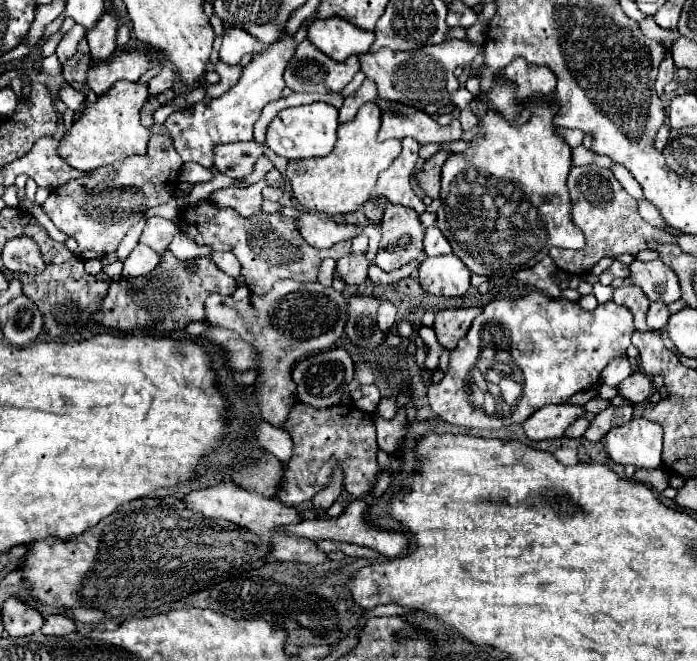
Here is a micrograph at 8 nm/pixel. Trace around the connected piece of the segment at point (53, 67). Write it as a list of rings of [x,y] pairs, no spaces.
[[[47,56],[47,58],[43,58],[41,70],[43,70],[45,74],[51,74],[51,76],[59,76],[59,74],[61,74],[61,64],[59,64],[57,56]]]

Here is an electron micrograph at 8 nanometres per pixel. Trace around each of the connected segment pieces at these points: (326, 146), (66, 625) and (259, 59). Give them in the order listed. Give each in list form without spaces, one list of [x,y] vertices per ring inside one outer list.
[[[313,102],[307,106],[285,108],[271,120],[267,128],[267,146],[287,160],[327,156],[335,148],[337,128],[339,128],[339,110],[327,102]]]
[[[53,614],[45,620],[41,632],[51,634],[51,636],[65,636],[65,634],[75,632],[75,622],[63,614]]]
[[[283,34],[277,42],[253,54],[251,62],[243,66],[239,82],[223,96],[219,98],[207,96],[203,102],[189,104],[185,110],[177,110],[165,120],[165,130],[171,134],[175,150],[179,152],[183,162],[197,162],[209,168],[213,166],[213,148],[217,144],[253,140],[253,124],[257,122],[265,104],[281,98],[281,92],[285,88],[283,70],[287,62],[293,58],[295,48],[297,48],[295,38],[291,34]]]

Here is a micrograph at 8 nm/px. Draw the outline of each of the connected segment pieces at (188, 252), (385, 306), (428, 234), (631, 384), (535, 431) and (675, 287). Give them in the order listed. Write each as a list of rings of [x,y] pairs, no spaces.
[[[178,232],[172,239],[168,249],[181,260],[193,259],[197,257],[210,257],[212,248],[207,245],[198,245],[187,238],[183,232]]]
[[[383,300],[381,306],[379,306],[379,328],[381,328],[385,334],[391,332],[393,324],[395,324],[395,314],[397,314],[395,306],[393,306],[391,302]]]
[[[429,226],[425,230],[425,254],[441,256],[441,254],[449,254],[449,252],[451,252],[451,244],[443,236],[443,232],[439,232],[437,226]]]
[[[633,372],[629,378],[619,382],[617,386],[619,396],[629,400],[631,404],[641,404],[653,394],[653,378],[647,376],[645,372]]]
[[[551,404],[547,408],[539,408],[533,416],[529,416],[521,426],[529,440],[547,440],[561,438],[565,428],[575,422],[583,414],[581,406],[569,404]]]
[[[661,260],[653,262],[631,262],[631,280],[635,286],[639,286],[651,302],[663,300],[665,304],[671,304],[679,300],[679,282],[675,280],[675,272],[667,268]]]

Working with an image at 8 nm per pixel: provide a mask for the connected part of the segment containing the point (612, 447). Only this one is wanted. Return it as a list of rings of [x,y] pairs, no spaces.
[[[633,418],[623,426],[617,426],[609,430],[603,438],[605,452],[615,464],[631,464],[635,468],[659,468],[661,466],[661,450],[663,450],[663,430],[659,424],[645,420],[645,418]]]

